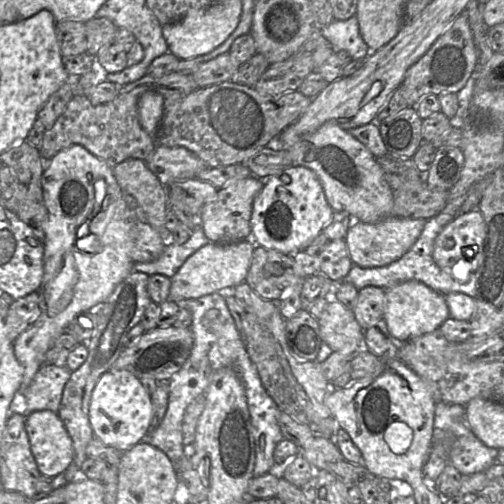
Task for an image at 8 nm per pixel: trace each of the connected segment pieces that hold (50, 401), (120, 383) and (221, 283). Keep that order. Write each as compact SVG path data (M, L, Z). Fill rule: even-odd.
M42 365L24 391L29 413L40 410L58 413L70 375L66 366Z
M115 369L102 375L92 392L89 407L89 419L95 438L126 452L147 436L152 417L151 394L135 375L127 370Z
M252 239L230 244L208 243L192 254L170 278L169 299L179 303L214 292L228 292L245 281L256 244Z

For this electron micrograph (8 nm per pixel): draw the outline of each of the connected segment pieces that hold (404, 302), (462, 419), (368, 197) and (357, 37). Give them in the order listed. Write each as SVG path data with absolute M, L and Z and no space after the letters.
M406 281L385 290L386 304L383 317L397 344L433 332L449 318L449 309L444 295L422 282Z
M437 402L435 407L433 440L450 442L450 463L462 474L469 475L481 472L496 462L498 450L486 446L473 433L467 424L464 405Z
M325 122L316 131L298 139L287 148L291 154L293 166L304 166L316 173L320 179L326 199L334 211L345 211L358 221L375 223L392 215L394 204L392 190L379 166L375 156L369 149L334 122Z
M356 14L347 20L334 19L330 24L323 26L321 35L330 42L335 51L347 51L352 60L365 60L371 53L361 36Z

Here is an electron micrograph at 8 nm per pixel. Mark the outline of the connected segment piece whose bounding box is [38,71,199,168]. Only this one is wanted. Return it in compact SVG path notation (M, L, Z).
M172 71L160 77L146 74L141 79L124 85L116 98L106 104L97 105L85 95L74 94L54 125L44 132L38 151L43 159L51 160L61 150L79 144L112 168L127 159L146 161L157 145L155 139L140 124L138 115L140 96L149 90L159 92L164 97L185 96L198 88L191 74Z

